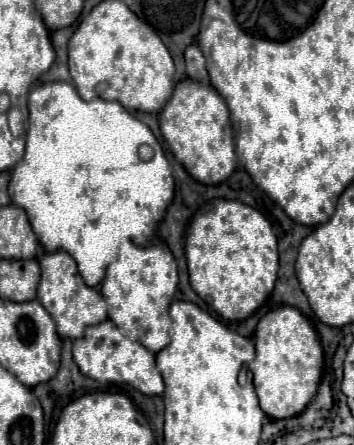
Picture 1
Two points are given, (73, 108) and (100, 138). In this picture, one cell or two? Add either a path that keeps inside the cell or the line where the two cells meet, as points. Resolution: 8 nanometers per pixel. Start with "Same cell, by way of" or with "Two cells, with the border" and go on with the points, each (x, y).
Same cell, by way of (89, 121)

